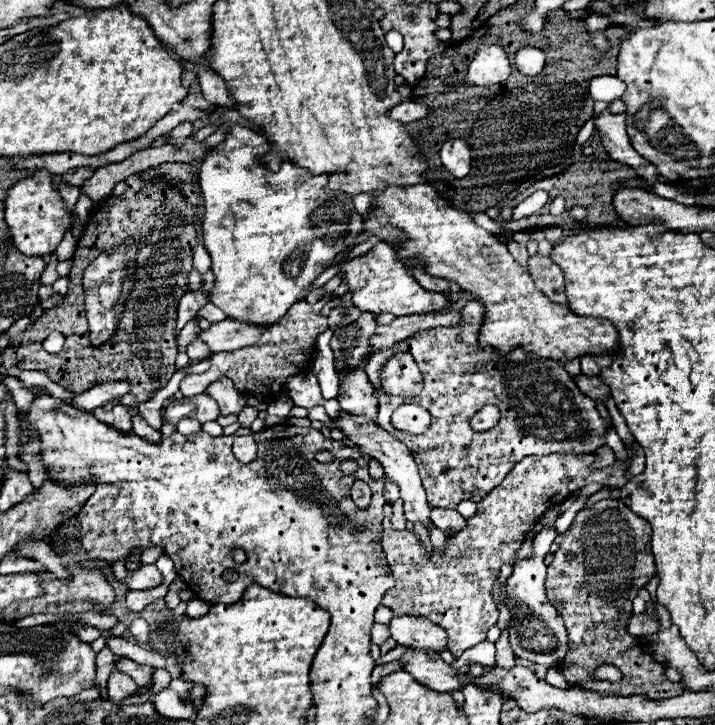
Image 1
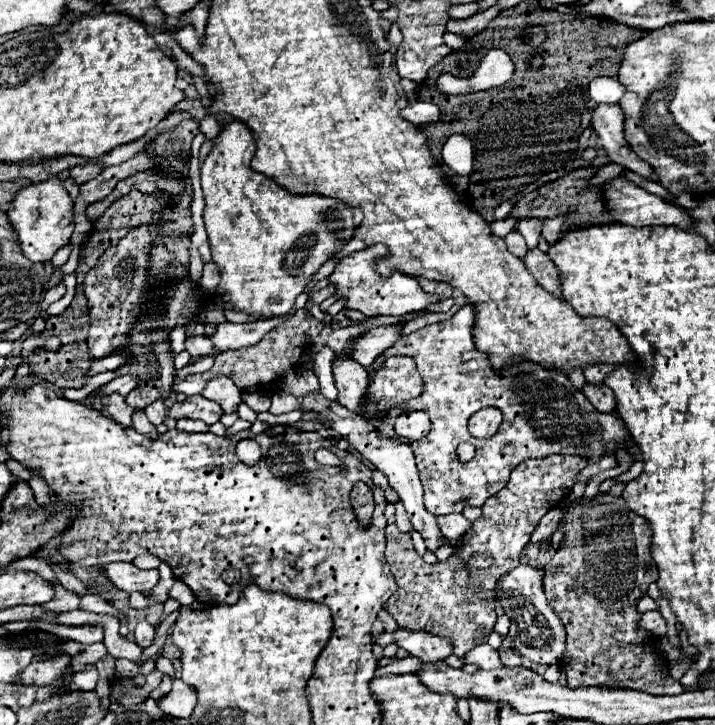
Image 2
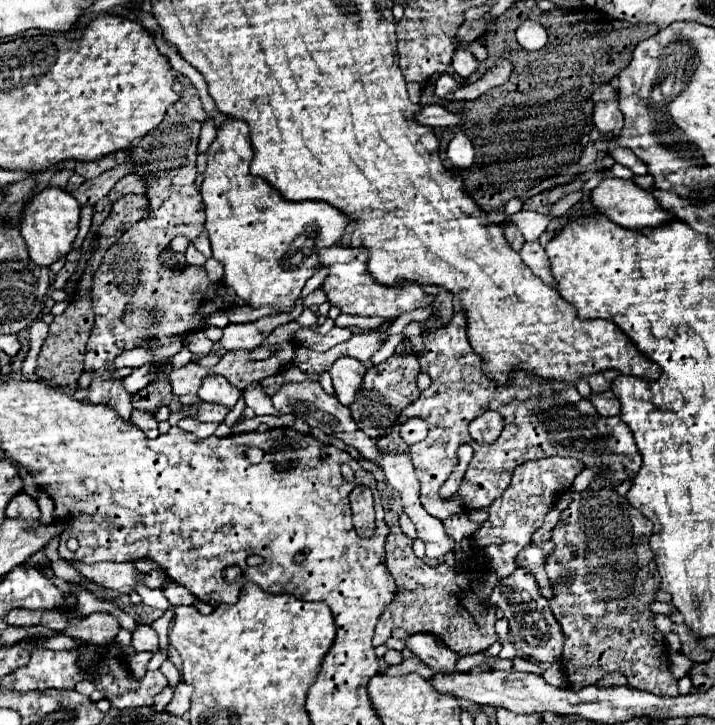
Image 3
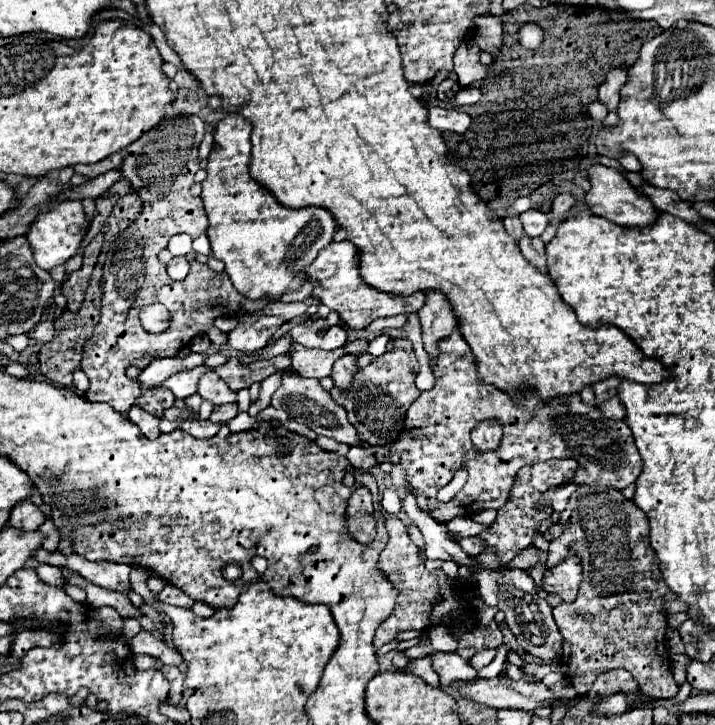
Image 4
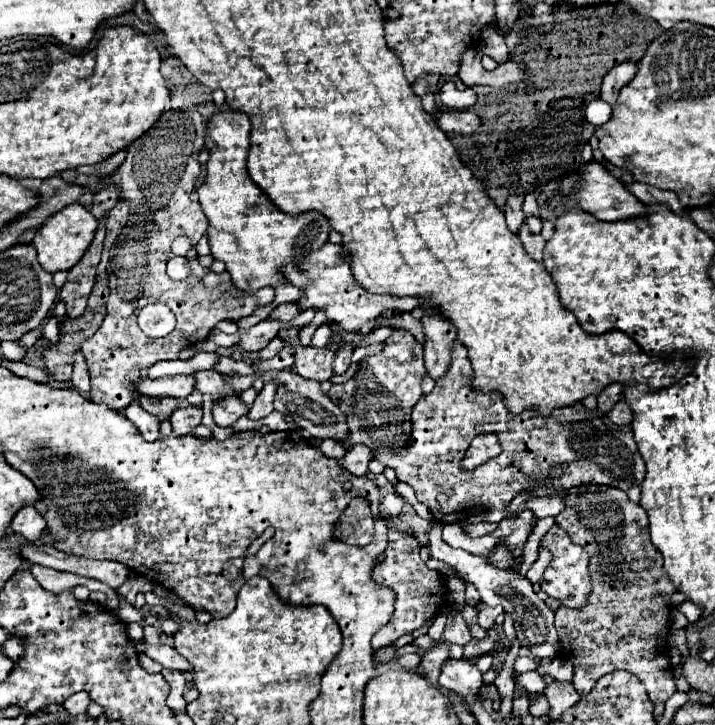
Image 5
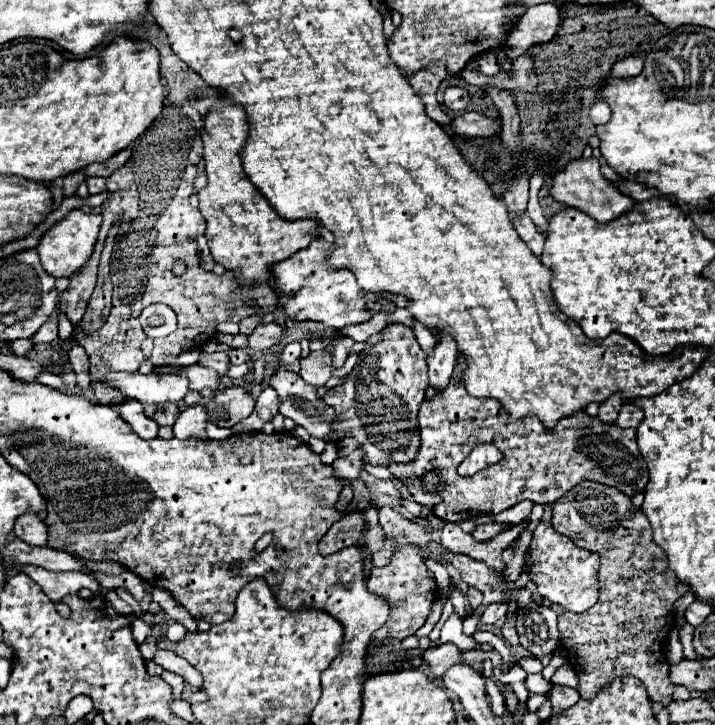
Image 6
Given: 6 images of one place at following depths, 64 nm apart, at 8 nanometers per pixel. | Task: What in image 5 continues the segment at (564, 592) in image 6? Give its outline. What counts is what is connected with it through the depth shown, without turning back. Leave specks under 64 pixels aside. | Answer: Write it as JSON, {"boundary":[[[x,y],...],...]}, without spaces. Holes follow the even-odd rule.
{"boundary":[[[556,524],[544,534],[540,546],[548,548],[550,554],[552,554],[552,560],[550,560],[548,568],[544,570],[544,574],[540,578],[542,592],[546,592],[550,598],[560,600],[568,608],[582,608],[588,602],[588,596],[592,592],[592,580],[590,580],[590,572],[588,572],[590,554],[582,546],[574,544],[568,538],[568,534]]]}

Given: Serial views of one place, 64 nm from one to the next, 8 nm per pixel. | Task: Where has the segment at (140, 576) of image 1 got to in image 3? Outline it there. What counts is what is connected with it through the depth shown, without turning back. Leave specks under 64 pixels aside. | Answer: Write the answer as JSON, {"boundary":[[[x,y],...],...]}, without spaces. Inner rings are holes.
{"boundary":[[[98,562],[98,564],[74,564],[78,572],[82,572],[84,578],[104,586],[112,588],[120,594],[130,594],[136,588],[136,580],[140,578],[134,564],[124,562]],[[152,570],[152,572],[148,572],[148,574],[142,574],[142,580],[144,580],[144,584],[146,584],[148,588],[162,588],[164,582],[166,582],[166,576],[164,576],[164,572],[160,572],[160,570]]]}

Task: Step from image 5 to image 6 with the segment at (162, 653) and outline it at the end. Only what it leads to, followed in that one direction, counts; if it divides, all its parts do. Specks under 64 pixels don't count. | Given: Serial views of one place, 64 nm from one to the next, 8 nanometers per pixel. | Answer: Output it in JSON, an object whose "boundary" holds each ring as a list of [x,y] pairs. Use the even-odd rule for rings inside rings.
{"boundary":[[[158,650],[154,656],[154,662],[160,664],[164,670],[170,670],[174,674],[180,674],[192,688],[202,690],[202,676],[198,670],[194,670],[184,658],[180,658],[178,654],[170,652],[170,650]]]}

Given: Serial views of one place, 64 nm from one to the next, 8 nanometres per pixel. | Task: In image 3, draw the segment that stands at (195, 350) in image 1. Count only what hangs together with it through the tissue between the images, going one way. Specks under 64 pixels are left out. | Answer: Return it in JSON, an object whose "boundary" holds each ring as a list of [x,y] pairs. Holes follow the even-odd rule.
{"boundary":[[[190,332],[188,336],[184,336],[184,346],[186,346],[194,356],[202,358],[202,356],[206,356],[206,354],[212,352],[214,342],[208,340],[204,332]]]}

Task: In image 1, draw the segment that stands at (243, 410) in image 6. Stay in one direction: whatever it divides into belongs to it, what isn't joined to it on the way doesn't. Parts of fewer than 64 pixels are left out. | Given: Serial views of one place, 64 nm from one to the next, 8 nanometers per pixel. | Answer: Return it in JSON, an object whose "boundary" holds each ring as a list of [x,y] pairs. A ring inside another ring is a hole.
{"boundary":[[[200,394],[194,398],[182,398],[182,400],[172,400],[164,412],[164,420],[178,424],[182,418],[196,418],[198,422],[210,422],[220,416],[218,404],[208,396]]]}

